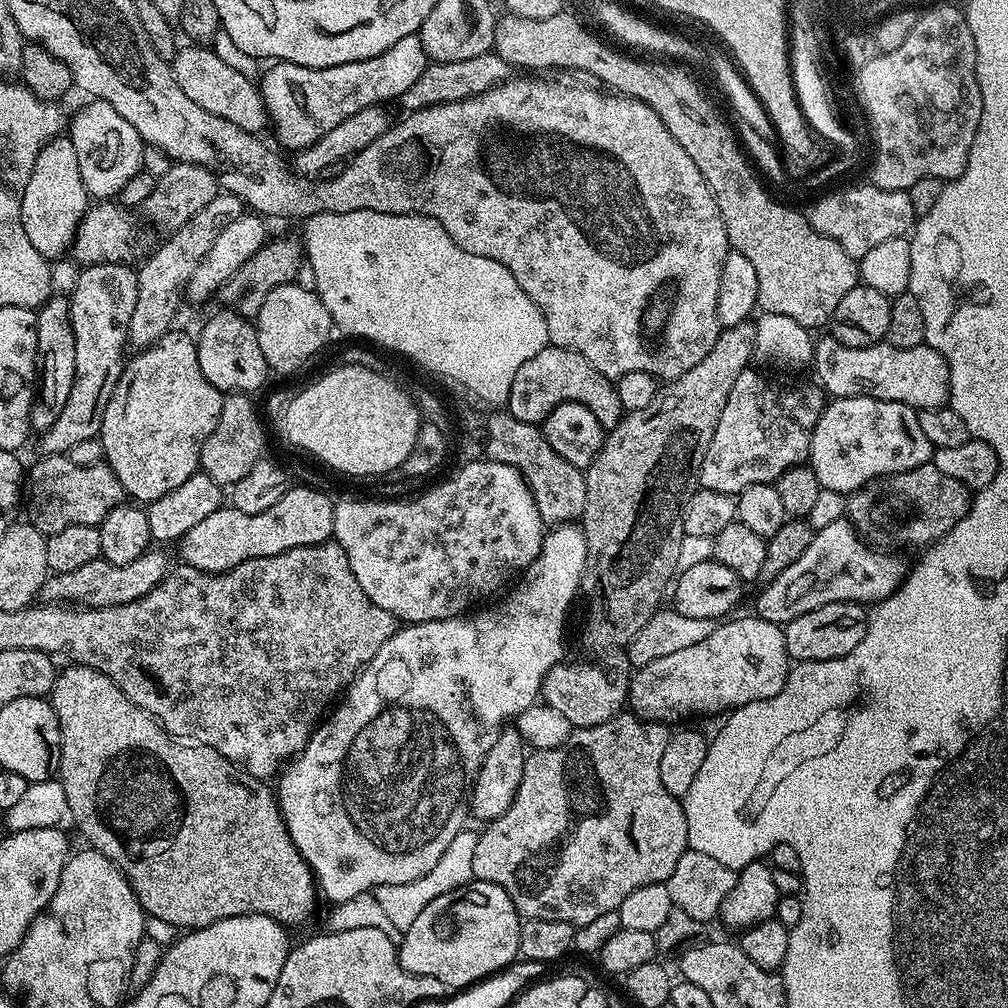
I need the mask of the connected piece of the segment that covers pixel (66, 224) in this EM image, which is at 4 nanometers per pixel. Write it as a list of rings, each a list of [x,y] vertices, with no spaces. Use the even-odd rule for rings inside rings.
[[[67,135],[52,137],[42,146],[38,158],[34,158],[34,170],[30,170],[30,182],[26,182],[26,190],[22,194],[22,226],[26,230],[26,238],[42,254],[45,260],[56,262],[60,255],[67,253],[72,247],[72,239],[76,237],[76,227],[82,222],[90,207],[90,197],[82,182],[82,170],[78,170],[78,154],[74,150],[74,142]]]

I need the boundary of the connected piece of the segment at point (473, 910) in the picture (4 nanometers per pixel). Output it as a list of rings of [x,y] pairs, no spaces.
[[[473,879],[471,883],[464,884],[461,888],[434,898],[415,919],[414,924],[403,932],[398,944],[400,964],[414,974],[422,974],[426,978],[438,978],[438,982],[442,982],[450,990],[470,988],[498,972],[505,971],[511,965],[508,963],[520,956],[521,923],[520,913],[517,912],[514,902],[510,902],[502,886]]]

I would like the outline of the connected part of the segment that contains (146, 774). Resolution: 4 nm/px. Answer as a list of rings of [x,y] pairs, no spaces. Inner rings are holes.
[[[75,662],[61,667],[56,674],[56,681],[50,693],[50,703],[54,714],[60,719],[60,767],[58,779],[66,790],[66,800],[70,820],[76,823],[76,828],[85,836],[87,843],[96,851],[101,852],[114,866],[122,870],[122,874],[130,882],[134,894],[145,913],[154,918],[162,918],[162,922],[170,922],[177,930],[195,930],[205,928],[219,920],[234,918],[235,916],[269,916],[279,924],[304,924],[312,916],[318,901],[316,878],[311,868],[300,857],[300,851],[293,844],[290,834],[286,830],[286,822],[280,813],[280,805],[276,793],[263,780],[254,778],[234,762],[230,762],[218,750],[207,748],[205,744],[193,744],[177,738],[165,730],[152,715],[142,710],[106,674],[86,667],[85,664]]]

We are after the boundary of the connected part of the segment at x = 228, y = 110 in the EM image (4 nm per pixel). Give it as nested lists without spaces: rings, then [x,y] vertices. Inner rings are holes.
[[[188,42],[177,47],[176,53],[172,55],[170,67],[174,74],[174,82],[178,82],[180,89],[188,95],[192,101],[202,106],[202,110],[210,110],[210,114],[218,114],[218,118],[226,118],[226,122],[234,122],[242,130],[247,132],[263,133],[263,128],[269,127],[268,108],[264,105],[264,100],[260,96],[260,89],[257,81],[251,80],[244,72],[239,72],[232,64],[227,64],[216,52],[211,52],[211,47],[195,42]]]

